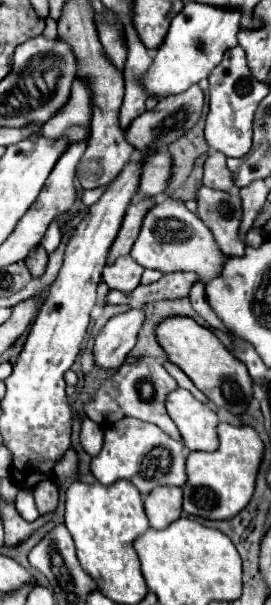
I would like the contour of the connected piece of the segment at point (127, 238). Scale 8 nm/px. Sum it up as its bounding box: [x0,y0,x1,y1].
[106,200,154,266]

